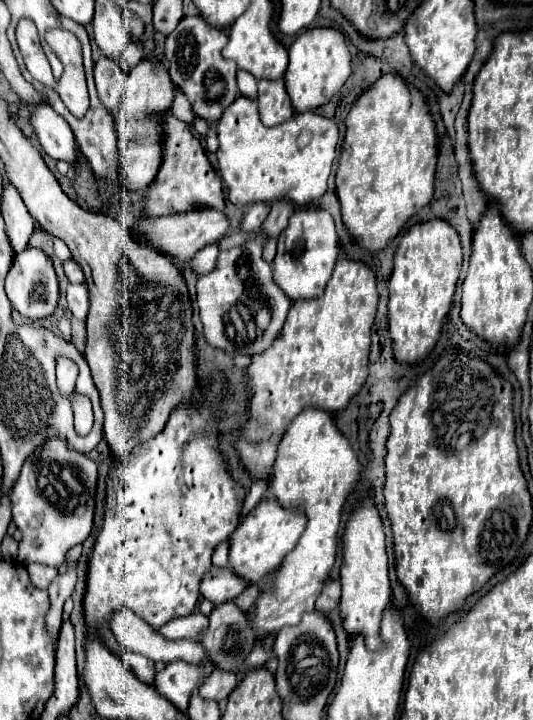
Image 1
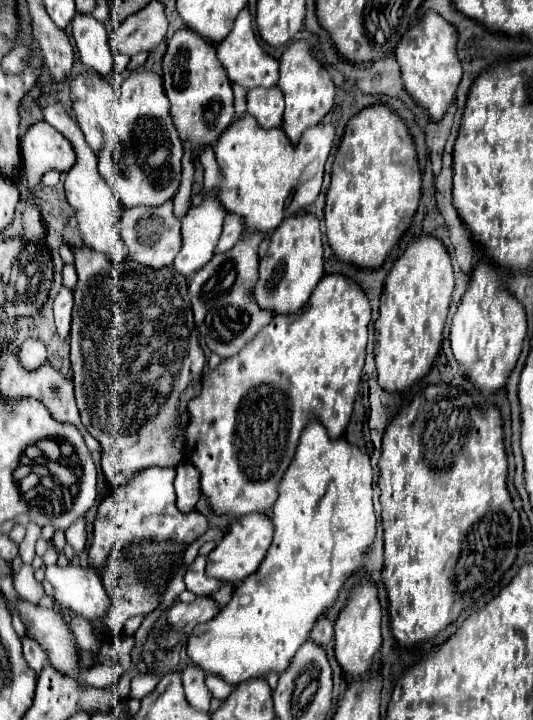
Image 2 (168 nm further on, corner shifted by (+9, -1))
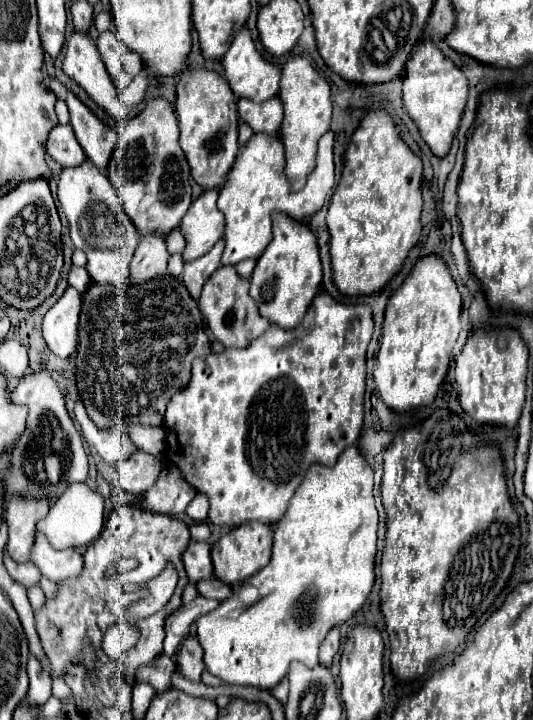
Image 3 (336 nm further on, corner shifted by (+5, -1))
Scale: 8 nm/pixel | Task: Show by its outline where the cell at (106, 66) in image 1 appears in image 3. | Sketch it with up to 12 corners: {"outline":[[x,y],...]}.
{"outline":[[68,92],[70,126],[104,170],[118,132]]}

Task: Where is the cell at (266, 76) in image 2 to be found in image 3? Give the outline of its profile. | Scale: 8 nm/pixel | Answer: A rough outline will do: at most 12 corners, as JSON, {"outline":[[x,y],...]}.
{"outline":[[244,26],[222,58],[238,98],[278,94],[280,68]]}

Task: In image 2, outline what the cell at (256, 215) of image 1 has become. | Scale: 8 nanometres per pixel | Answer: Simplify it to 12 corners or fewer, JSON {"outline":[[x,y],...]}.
{"outline":[[226,216],[216,252],[228,252],[242,236],[240,216]]}

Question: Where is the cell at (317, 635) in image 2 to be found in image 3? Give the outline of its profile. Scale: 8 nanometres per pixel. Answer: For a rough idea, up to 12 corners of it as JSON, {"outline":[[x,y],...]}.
{"outline":[[338,628],[320,644],[320,664],[330,666],[342,642]]}

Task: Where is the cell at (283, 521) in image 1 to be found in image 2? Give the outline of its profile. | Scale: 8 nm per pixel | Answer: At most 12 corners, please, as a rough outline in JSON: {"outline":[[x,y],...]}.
{"outline":[[266,514],[228,526],[208,554],[208,576],[240,584],[272,544]]}

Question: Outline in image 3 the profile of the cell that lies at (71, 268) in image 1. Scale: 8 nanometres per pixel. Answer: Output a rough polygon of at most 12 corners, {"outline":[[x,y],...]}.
{"outline":[[72,266],[68,284],[82,294],[90,284],[86,268]]}

